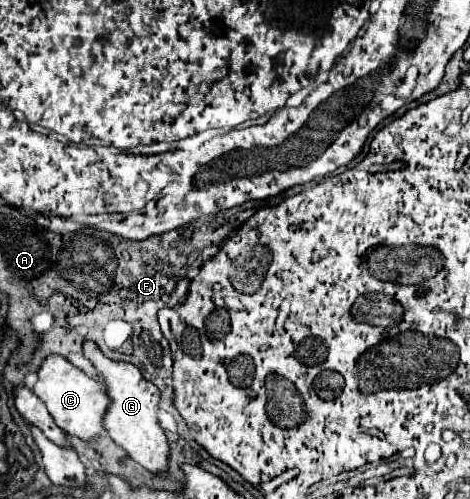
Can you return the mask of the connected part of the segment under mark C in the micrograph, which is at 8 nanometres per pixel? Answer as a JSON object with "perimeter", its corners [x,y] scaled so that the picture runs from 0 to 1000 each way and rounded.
{"perimeter":[[[130,711],[96,715],[79,743],[79,756],[83,760],[66,784],[96,808],[113,844],[138,868],[151,868],[172,880],[198,880],[211,876],[211,868],[219,868],[219,832],[232,800],[202,760],[194,760],[181,743],[172,743]]]}

